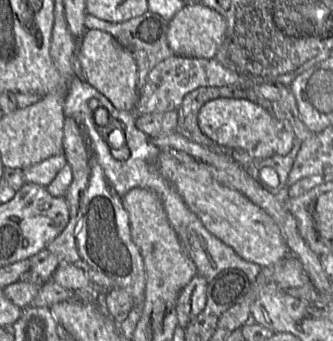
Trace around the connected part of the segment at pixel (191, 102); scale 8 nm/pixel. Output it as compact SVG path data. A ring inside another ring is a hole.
M234 86L200 87L188 93L178 107L178 122L175 131L206 149L221 156L230 156L242 167L247 167L254 158L242 149L224 147L205 135L198 125L198 113L208 101L217 98L247 99L245 90Z

